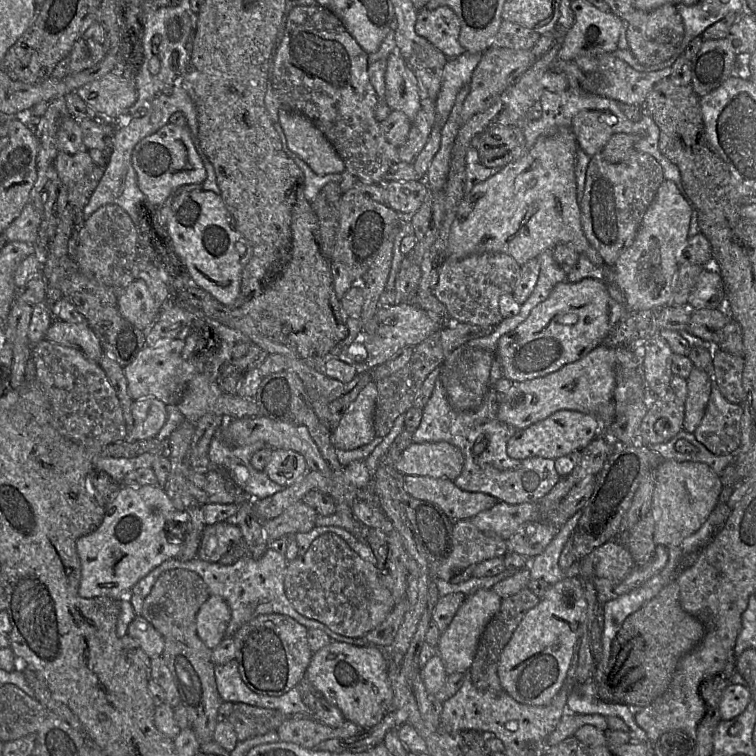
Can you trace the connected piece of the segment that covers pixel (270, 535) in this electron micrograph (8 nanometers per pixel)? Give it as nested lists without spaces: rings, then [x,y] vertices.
[[[302,501],[290,506],[278,517],[264,522],[268,544],[289,534],[308,533],[316,527],[319,514]]]

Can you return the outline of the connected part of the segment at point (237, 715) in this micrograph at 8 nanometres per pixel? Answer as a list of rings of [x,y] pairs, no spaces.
[[[233,703],[228,721],[234,726],[238,741],[244,741],[270,731],[277,731],[288,718],[278,710],[260,708],[245,703]]]

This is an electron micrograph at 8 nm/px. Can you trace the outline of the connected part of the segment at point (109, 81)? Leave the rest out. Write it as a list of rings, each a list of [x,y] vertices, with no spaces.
[[[116,69],[79,88],[76,93],[96,114],[112,119],[126,116],[137,100],[134,80],[126,80]]]

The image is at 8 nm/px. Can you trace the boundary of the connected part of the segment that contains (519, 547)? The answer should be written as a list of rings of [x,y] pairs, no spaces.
[[[549,522],[523,524],[506,539],[508,552],[518,553],[527,559],[541,554],[557,535],[559,528]]]

